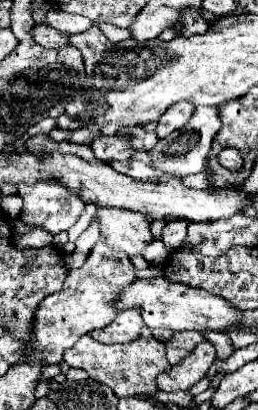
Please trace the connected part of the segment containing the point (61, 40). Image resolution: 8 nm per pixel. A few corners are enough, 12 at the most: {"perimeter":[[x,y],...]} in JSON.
{"perimeter":[[34,26],[42,48],[62,48],[68,36],[50,26]]}

